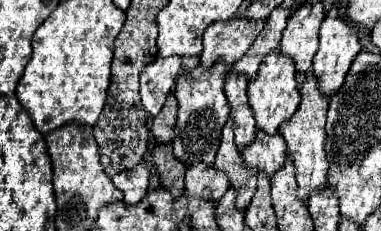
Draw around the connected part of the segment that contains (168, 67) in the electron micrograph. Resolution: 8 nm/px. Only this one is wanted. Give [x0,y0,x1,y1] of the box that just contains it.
[140,55,180,117]

